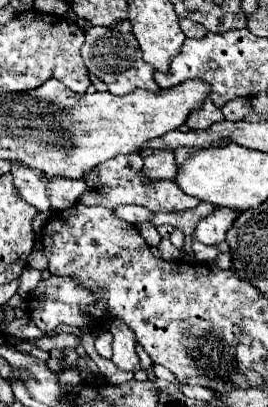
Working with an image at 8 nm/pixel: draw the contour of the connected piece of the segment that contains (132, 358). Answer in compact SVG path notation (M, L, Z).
M114 319L110 323L110 333L114 335L114 341L112 341L112 349L114 349L114 355L112 355L112 363L122 369L122 371L130 371L130 373L136 373L140 371L140 359L136 355L136 337L134 333L130 331L130 327L126 327L126 323L122 323L120 319Z

